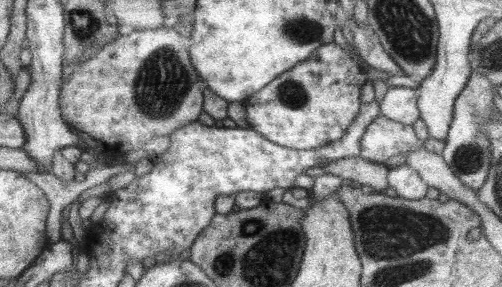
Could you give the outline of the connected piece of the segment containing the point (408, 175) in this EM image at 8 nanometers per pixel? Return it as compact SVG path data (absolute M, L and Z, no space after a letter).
M405 164L389 168L388 183L398 196L404 199L419 200L425 198L428 193L428 184L419 173Z

